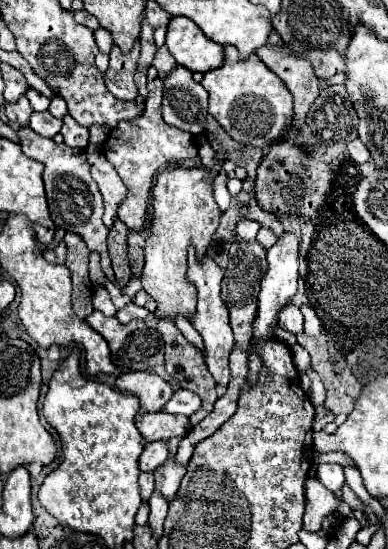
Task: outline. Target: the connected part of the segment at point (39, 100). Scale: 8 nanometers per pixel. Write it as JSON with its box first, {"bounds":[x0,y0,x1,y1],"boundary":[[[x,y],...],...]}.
{"bounds":[26,89,50,111],"boundary":[[[30,89],[30,91],[26,93],[26,97],[30,99],[30,103],[32,103],[34,111],[46,111],[46,109],[48,109],[48,105],[50,105],[50,99],[48,99],[48,97],[44,97],[44,95],[40,95],[40,93],[38,93],[38,91],[34,91],[34,89]]]}

